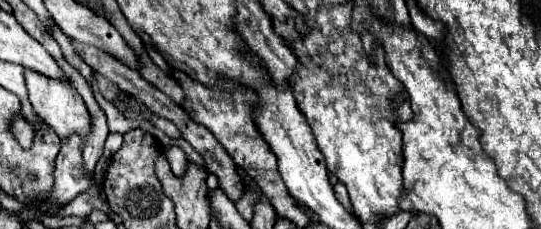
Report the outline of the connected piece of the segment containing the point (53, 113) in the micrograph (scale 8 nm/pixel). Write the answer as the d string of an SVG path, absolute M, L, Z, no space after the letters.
M24 71L24 79L26 79L26 89L28 89L28 99L34 107L34 111L58 133L60 139L68 137L70 133L80 133L82 137L84 135L88 137L90 115L88 115L88 109L82 101L82 97L70 83L50 79L46 75L38 75L36 71Z

